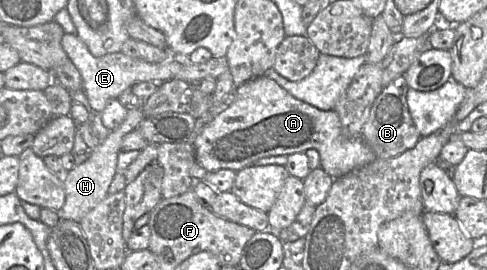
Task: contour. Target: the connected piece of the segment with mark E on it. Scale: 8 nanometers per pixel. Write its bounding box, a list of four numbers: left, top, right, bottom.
[61,33,183,113]

